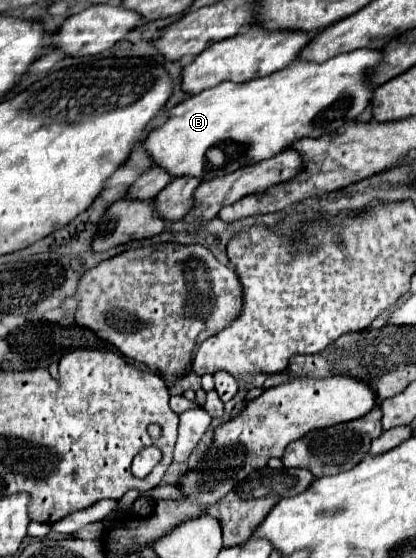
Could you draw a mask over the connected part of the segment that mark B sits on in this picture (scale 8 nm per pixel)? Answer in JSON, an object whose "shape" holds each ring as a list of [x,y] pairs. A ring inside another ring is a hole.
{"shape":[[[354,50],[348,54],[338,54],[336,58],[330,58],[322,64],[314,62],[302,62],[294,60],[286,68],[266,76],[266,78],[254,78],[242,84],[234,82],[222,82],[216,88],[204,90],[196,96],[190,96],[168,110],[168,118],[162,126],[154,128],[146,140],[144,150],[150,156],[150,160],[164,168],[170,176],[194,176],[198,180],[212,180],[224,174],[230,174],[242,166],[266,160],[270,156],[276,156],[278,152],[286,150],[294,140],[300,138],[320,138],[336,128],[340,128],[346,122],[354,122],[354,118],[368,106],[372,88],[368,84],[368,68],[376,66],[382,58],[380,50]],[[210,148],[220,148],[224,152],[224,164],[212,166],[206,158],[206,152]]]}

